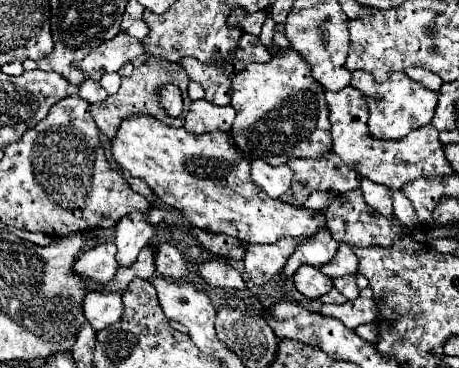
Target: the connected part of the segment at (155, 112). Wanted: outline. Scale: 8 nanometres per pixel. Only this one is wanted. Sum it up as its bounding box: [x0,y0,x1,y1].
[91,57,191,143]

